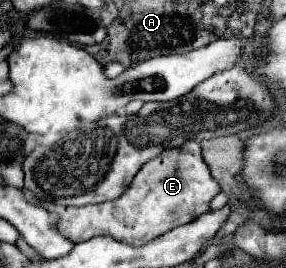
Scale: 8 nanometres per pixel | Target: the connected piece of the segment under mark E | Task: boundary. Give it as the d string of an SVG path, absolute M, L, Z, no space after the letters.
M188 140L180 148L168 148L166 152L158 154L154 160L146 162L144 168L134 176L130 188L126 188L124 196L114 202L100 202L90 206L58 206L58 204L44 204L48 210L58 212L60 222L58 228L66 232L66 236L74 238L76 242L90 240L94 236L112 236L120 242L142 246L170 228L188 224L204 214L210 206L210 200L220 192L218 182L212 178L204 158L200 144Z

